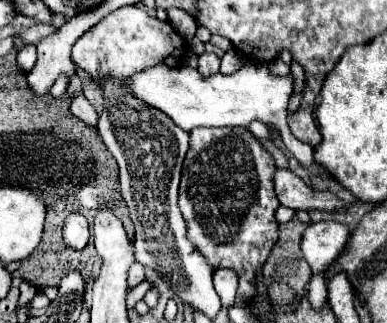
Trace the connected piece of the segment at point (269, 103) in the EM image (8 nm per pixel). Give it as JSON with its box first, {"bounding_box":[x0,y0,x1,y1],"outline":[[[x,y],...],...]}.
{"bounding_box":[120,64,330,178],"outline":[[[166,64],[146,68],[142,72],[136,72],[120,82],[120,88],[130,92],[134,98],[150,104],[156,110],[162,110],[168,114],[182,130],[190,132],[198,126],[248,126],[252,120],[270,122],[274,124],[284,140],[284,146],[296,156],[300,166],[316,174],[320,178],[330,178],[330,174],[314,160],[314,152],[310,146],[296,140],[286,124],[286,106],[288,98],[292,94],[292,78],[276,78],[268,72],[268,64],[244,64],[238,72],[230,76],[214,74],[214,76],[202,76],[198,70],[190,66],[176,66],[170,68]]]}

